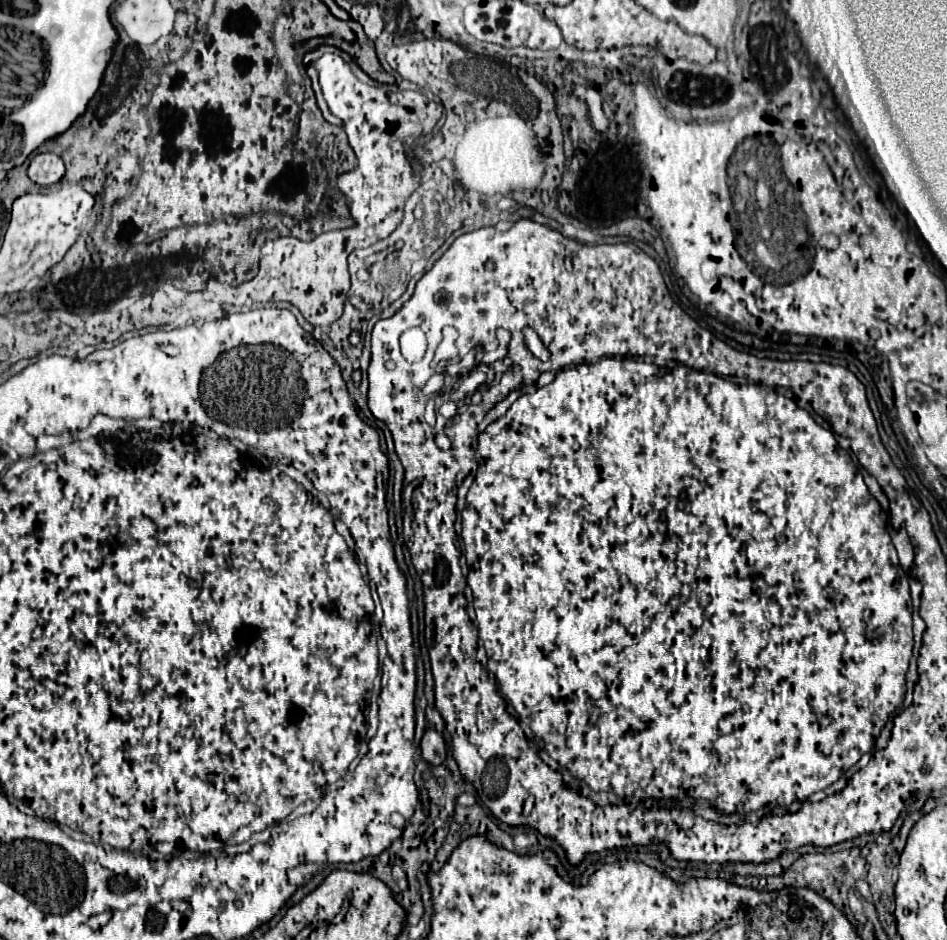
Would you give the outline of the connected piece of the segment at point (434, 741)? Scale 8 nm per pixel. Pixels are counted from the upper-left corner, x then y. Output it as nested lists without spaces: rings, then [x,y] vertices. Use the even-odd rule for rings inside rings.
[[[432,728],[426,730],[426,734],[420,742],[420,748],[422,748],[422,758],[432,766],[438,766],[446,760],[446,744],[444,744],[442,736]]]

